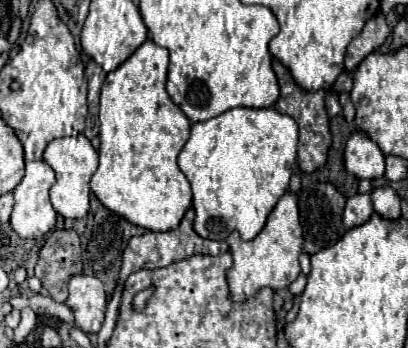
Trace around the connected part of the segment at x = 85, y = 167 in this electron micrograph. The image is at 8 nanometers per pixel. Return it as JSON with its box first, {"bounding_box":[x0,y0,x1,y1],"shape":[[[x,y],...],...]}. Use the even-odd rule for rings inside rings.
{"bounding_box":[44,133,98,219],"shape":[[[80,133],[78,137],[62,137],[54,139],[46,151],[44,161],[56,171],[56,185],[50,189],[50,199],[54,209],[66,217],[66,219],[82,219],[88,213],[88,201],[90,201],[90,179],[94,171],[98,169],[98,153],[92,147],[92,143]]]}

